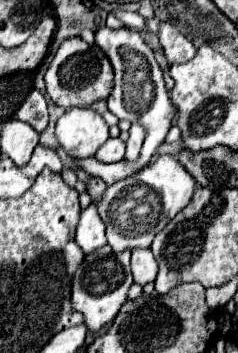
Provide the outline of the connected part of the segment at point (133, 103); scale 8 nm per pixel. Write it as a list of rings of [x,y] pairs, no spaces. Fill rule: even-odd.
[[[100,26],[94,32],[94,40],[96,44],[106,52],[106,56],[110,58],[112,66],[114,66],[114,90],[108,98],[108,110],[118,116],[120,120],[130,120],[130,122],[140,122],[142,126],[146,126],[148,134],[143,142],[140,152],[140,158],[136,162],[116,162],[107,164],[96,160],[96,158],[88,158],[88,160],[76,160],[76,164],[80,164],[88,174],[100,176],[106,184],[114,184],[122,178],[131,176],[140,168],[144,168],[152,158],[154,150],[164,142],[168,130],[170,130],[170,120],[174,116],[174,106],[170,102],[170,96],[166,92],[164,80],[162,80],[162,70],[154,60],[154,52],[152,48],[142,40],[142,36],[130,28],[118,28],[112,30],[108,26]]]

